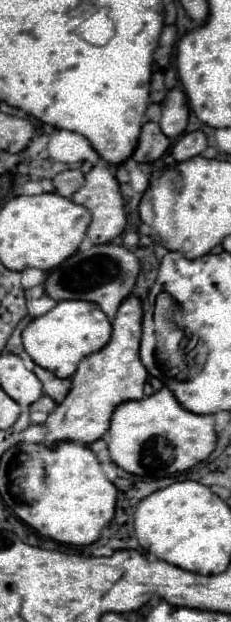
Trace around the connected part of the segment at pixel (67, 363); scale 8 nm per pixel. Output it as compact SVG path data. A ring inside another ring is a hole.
M62 301L56 303L52 311L46 315L32 319L28 327L22 331L22 341L26 353L32 357L36 365L54 373L60 379L68 379L74 375L82 357L100 351L110 339L112 327L106 315L102 315L96 303L82 301Z

